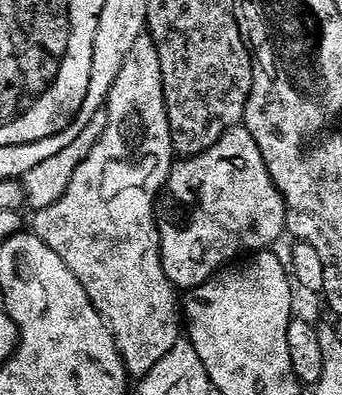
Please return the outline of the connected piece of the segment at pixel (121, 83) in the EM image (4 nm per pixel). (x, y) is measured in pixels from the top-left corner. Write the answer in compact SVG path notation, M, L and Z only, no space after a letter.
M140 35L122 62L121 73L109 90L106 101L108 117L102 120L102 131L84 161L74 170L66 190L50 206L39 209L30 225L31 231L78 278L82 290L108 325L129 377L143 378L176 345L182 336L182 316L178 311L178 292L166 278L160 262L160 232L158 220L152 216L161 189L172 173L174 153L172 131L164 105L162 66L151 36Z

